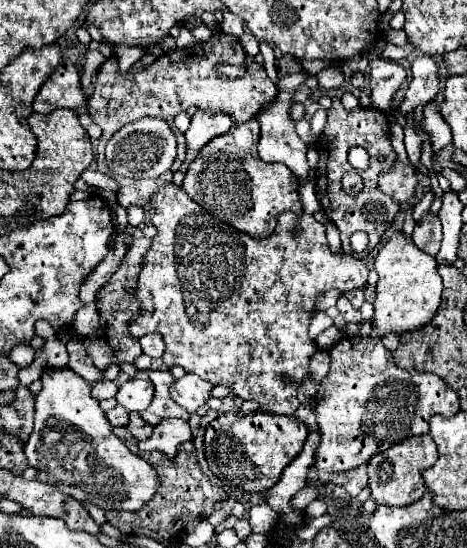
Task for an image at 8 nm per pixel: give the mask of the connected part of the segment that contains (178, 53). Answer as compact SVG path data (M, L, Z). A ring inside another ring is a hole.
M215 33L205 43L197 43L195 47L187 47L187 49L173 49L161 55L159 59L155 59L147 69L139 73L127 73L127 75L119 73L117 57L109 57L99 67L95 91L87 101L91 119L103 129L103 135L97 145L99 171L105 175L109 173L105 159L101 157L101 141L109 141L111 135L127 123L139 121L143 117L159 117L173 127L175 115L189 109L190 106L198 106L201 110L225 111L227 115L231 115L235 123L245 123L253 119L263 107L275 101L279 91L275 83L267 77L261 65L251 63L247 65L245 77L235 79L235 81L225 81L225 79L219 79L213 71L217 63L245 65L243 47L237 37Z

